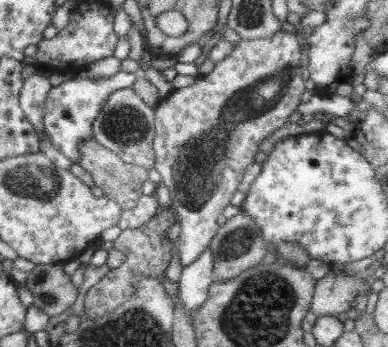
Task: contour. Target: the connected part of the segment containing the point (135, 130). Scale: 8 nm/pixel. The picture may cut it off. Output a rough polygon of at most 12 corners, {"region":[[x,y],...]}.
{"region":[[111,93],[93,138],[125,163],[154,168],[154,108]]}

